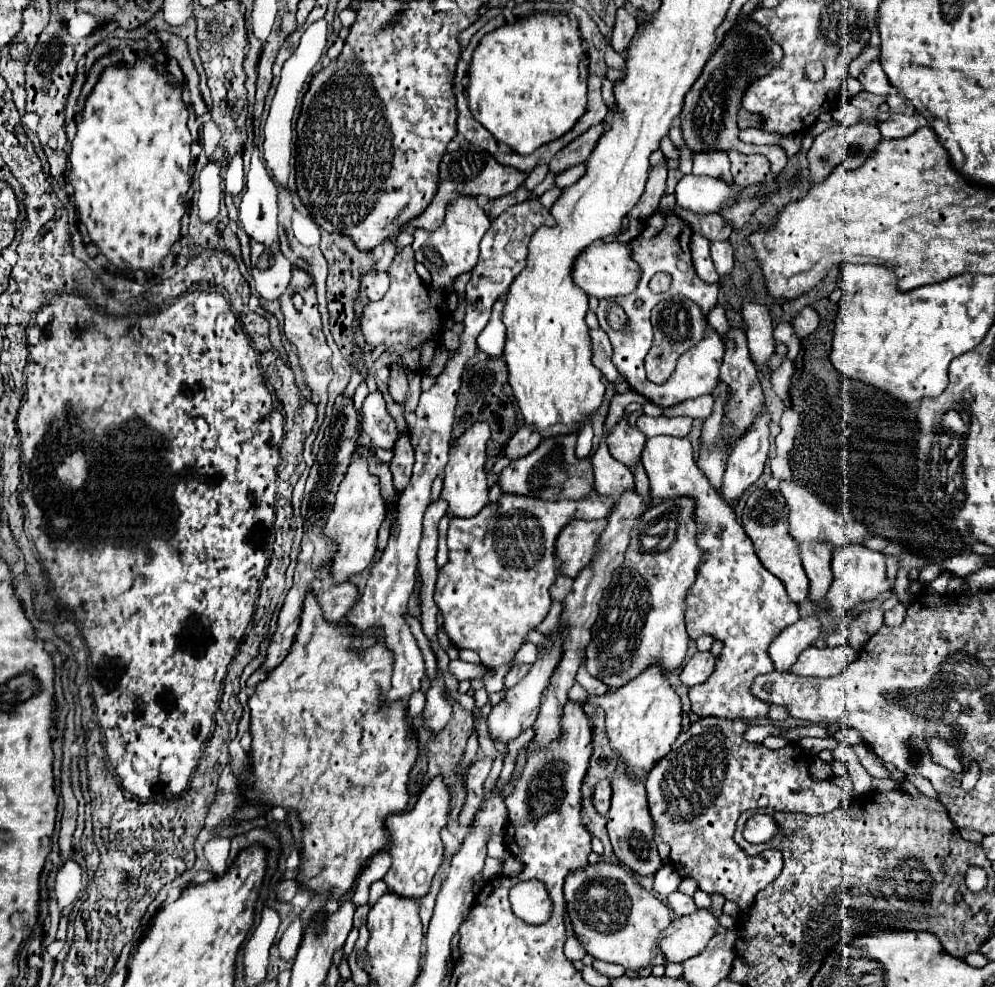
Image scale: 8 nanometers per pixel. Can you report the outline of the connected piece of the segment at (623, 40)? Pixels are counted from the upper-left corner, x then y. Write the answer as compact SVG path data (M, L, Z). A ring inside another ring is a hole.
M621 7L617 11L617 23L613 27L613 37L611 37L611 47L617 51L617 53L625 53L625 49L629 47L629 41L633 39L637 31L637 17L629 15L625 11L625 7Z

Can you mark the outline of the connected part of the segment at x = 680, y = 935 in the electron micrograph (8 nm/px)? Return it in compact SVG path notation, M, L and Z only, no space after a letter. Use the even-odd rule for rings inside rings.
M695 911L687 917L675 917L661 933L661 953L669 963L683 963L689 957L699 955L707 941L715 935L719 923L707 911Z

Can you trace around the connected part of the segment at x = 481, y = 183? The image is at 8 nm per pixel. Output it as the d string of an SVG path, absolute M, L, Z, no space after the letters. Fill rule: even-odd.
M463 145L461 149L453 151L453 153L445 153L445 157L441 159L441 169L439 169L439 187L437 187L437 195L433 197L433 201L429 203L429 207L415 217L413 221L409 221L411 229L425 229L425 231L435 231L445 217L445 207L449 201L463 197L463 195L485 195L489 199L497 199L503 197L511 191L515 191L523 181L527 179L527 173L519 173L513 167L505 167L501 163L497 163L487 151L481 151L473 145Z

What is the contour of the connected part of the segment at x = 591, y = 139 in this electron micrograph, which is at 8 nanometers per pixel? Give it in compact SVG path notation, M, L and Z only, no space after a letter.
M605 123L591 127L591 129L585 131L581 137L577 137L575 141L571 141L565 149L561 149L561 151L553 157L553 161L549 163L549 171L557 175L557 173L561 173L561 171L567 169L567 167L585 163L585 161L589 159L589 153L595 149L601 133L605 133Z

